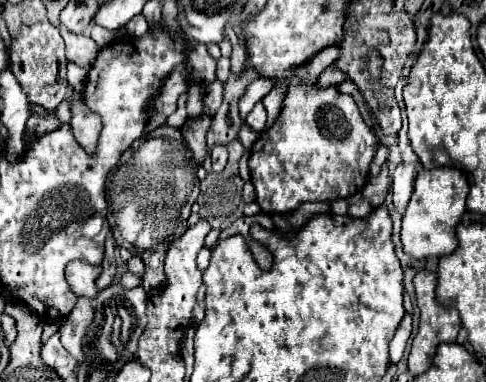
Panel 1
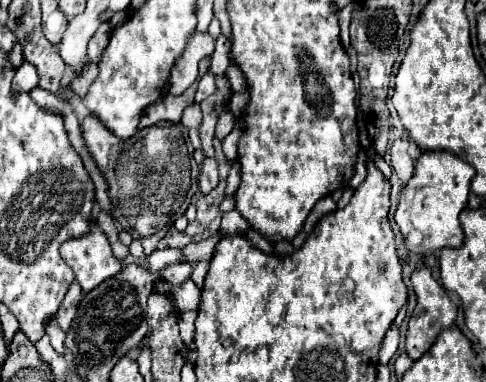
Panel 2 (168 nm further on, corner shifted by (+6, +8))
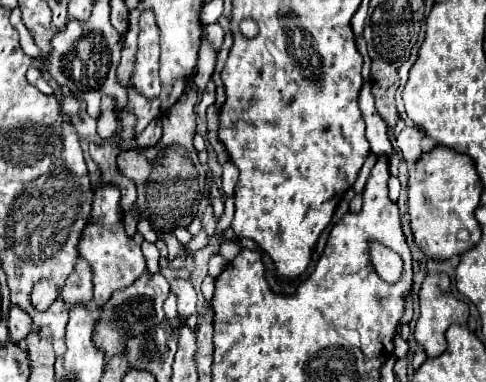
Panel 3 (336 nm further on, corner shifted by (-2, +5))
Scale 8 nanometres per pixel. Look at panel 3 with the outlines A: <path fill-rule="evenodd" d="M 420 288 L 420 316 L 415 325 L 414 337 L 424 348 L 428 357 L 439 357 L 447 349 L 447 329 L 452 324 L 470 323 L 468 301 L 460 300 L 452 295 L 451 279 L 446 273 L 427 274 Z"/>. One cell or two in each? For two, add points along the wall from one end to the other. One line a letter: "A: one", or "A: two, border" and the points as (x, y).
A: one

